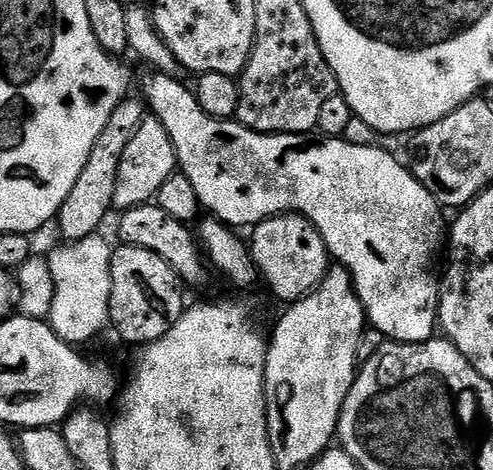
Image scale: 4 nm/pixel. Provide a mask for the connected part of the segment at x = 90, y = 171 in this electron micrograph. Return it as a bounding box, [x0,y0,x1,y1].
[54,96,146,242]

